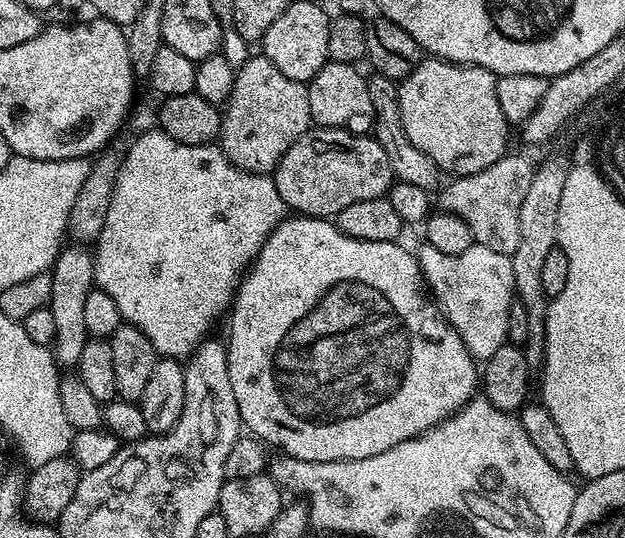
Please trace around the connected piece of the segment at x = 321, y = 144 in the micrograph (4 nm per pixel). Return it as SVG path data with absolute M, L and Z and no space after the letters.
M311 127L304 135L300 135L300 139L296 139L292 147L288 147L272 174L276 191L280 191L280 199L284 199L287 210L304 217L334 219L351 203L361 203L363 199L376 199L385 194L395 180L388 163L388 155L384 155L384 147L380 147L380 143L373 136L361 137L362 135L361 132L347 128L325 127Z

